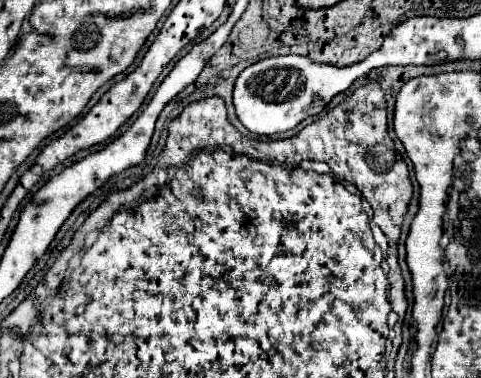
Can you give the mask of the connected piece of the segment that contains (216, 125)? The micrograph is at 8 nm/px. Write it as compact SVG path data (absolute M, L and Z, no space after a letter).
M205 97L201 101L189 103L179 117L175 117L169 123L169 135L165 143L165 151L161 153L159 161L161 165L179 165L185 163L189 157L193 157L199 149L205 147L215 147L215 145L229 145L233 149L239 149L243 141L243 135L229 123L227 119L227 110L221 97Z

